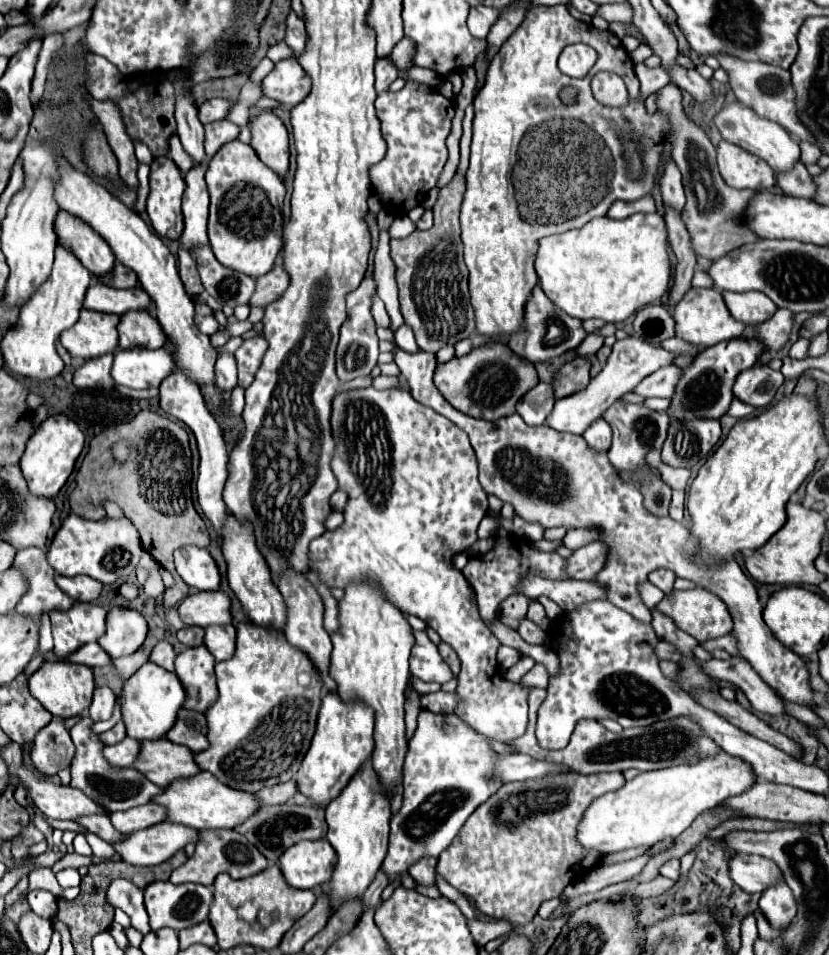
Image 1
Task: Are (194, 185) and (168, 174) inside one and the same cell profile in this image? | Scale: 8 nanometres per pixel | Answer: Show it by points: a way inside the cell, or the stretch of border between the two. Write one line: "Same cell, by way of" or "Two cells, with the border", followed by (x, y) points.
Two cells, with the border (179, 240), (181, 238), (181, 235), (183, 234), (184, 229), (182, 196), (185, 190), (185, 180), (183, 173)

